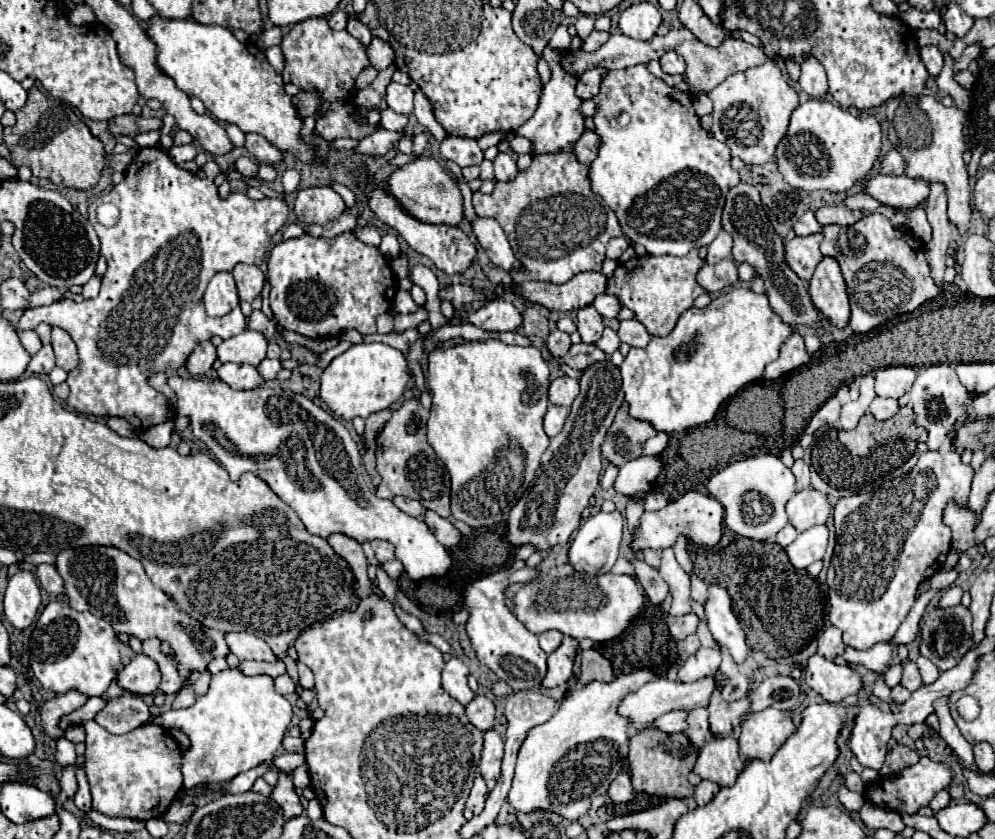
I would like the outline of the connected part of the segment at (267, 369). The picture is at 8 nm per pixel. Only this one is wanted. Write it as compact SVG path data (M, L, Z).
M263 359L261 365L257 365L257 371L263 379L275 379L277 373L281 371L281 361L279 359Z

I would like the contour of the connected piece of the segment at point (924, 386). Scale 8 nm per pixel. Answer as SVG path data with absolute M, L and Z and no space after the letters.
M931 365L919 371L919 377L911 389L911 407L915 411L915 423L925 427L929 433L929 441L927 447L931 451L941 449L943 441L947 439L947 435L953 431L953 427L957 425L957 421L961 421L963 417L967 417L967 407L971 403L971 397L967 393L967 389L961 385L957 373L955 373L955 365Z

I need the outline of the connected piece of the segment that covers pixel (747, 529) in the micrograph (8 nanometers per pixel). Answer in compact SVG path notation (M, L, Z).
M755 455L715 473L707 483L707 491L723 505L725 525L731 531L755 541L771 541L787 525L785 503L795 495L795 475L779 457Z

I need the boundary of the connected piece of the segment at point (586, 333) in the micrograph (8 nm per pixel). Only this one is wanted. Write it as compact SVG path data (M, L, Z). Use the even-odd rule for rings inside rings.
M583 307L577 311L577 329L583 343L595 343L603 333L601 315L593 307Z

